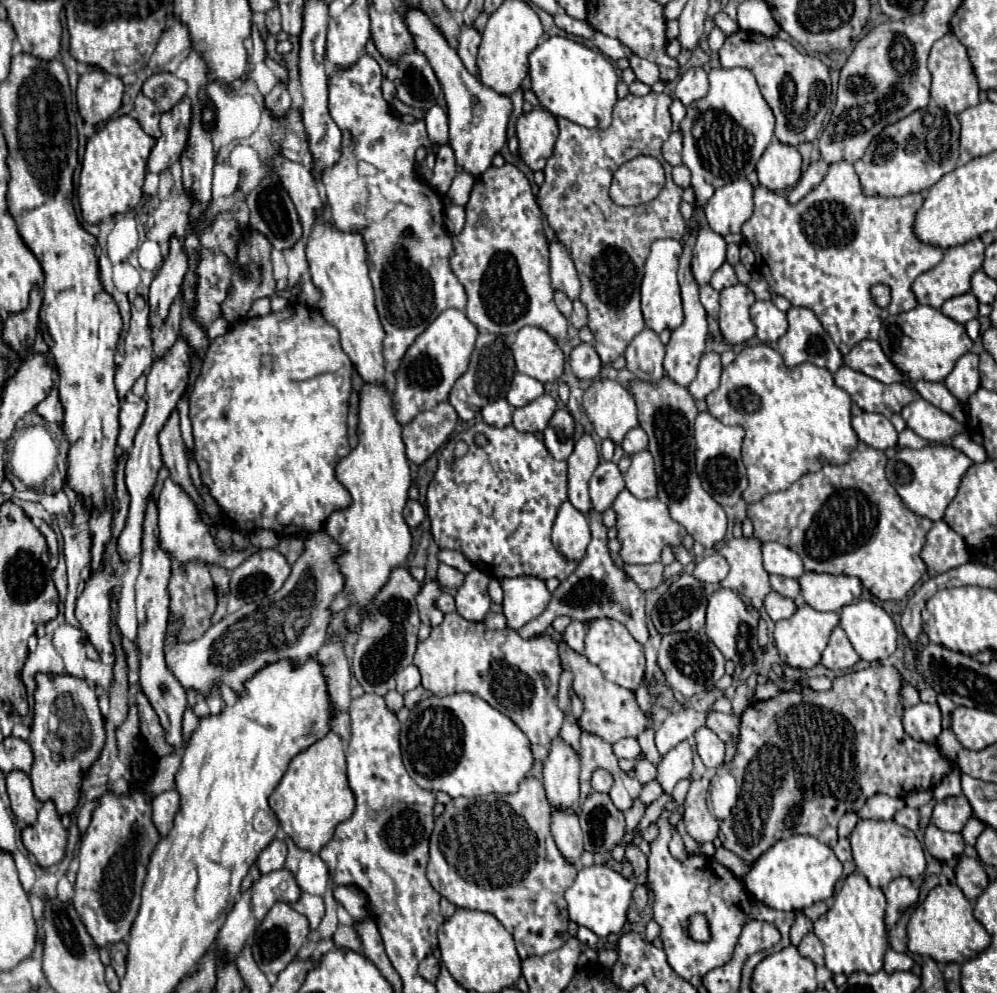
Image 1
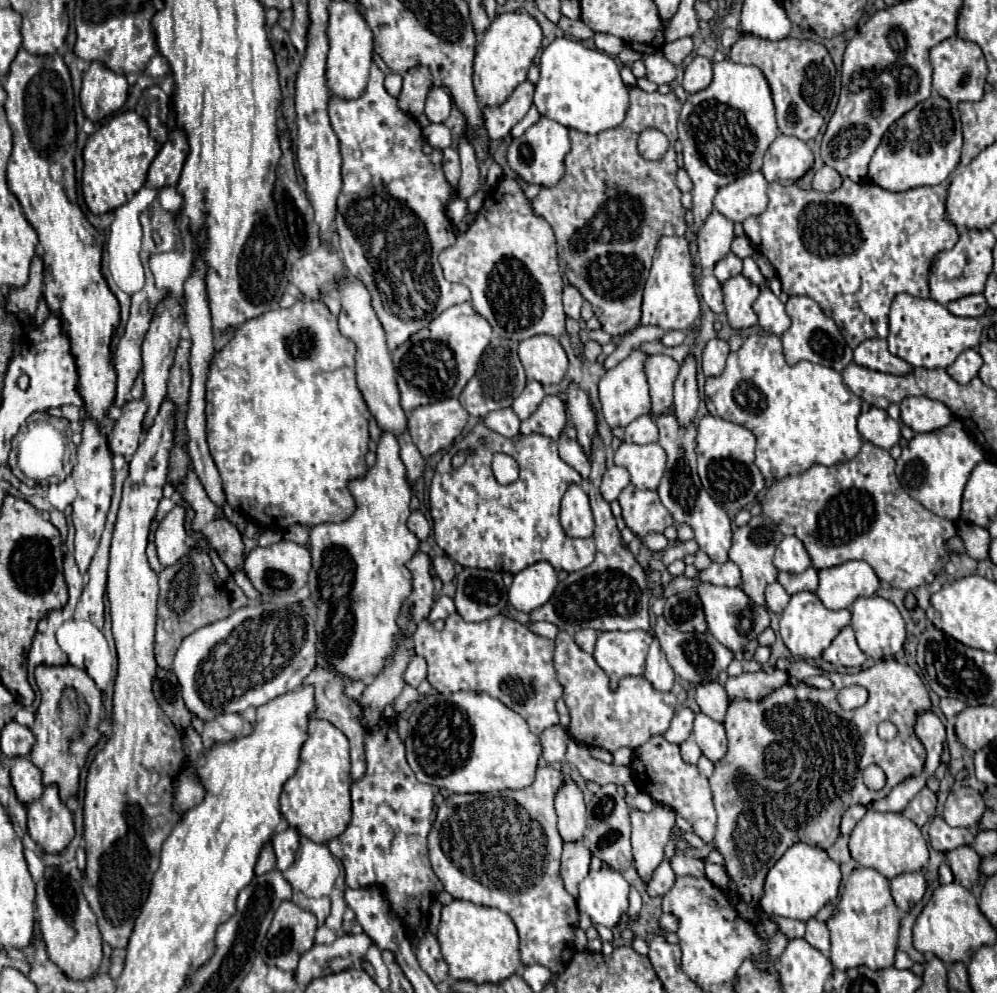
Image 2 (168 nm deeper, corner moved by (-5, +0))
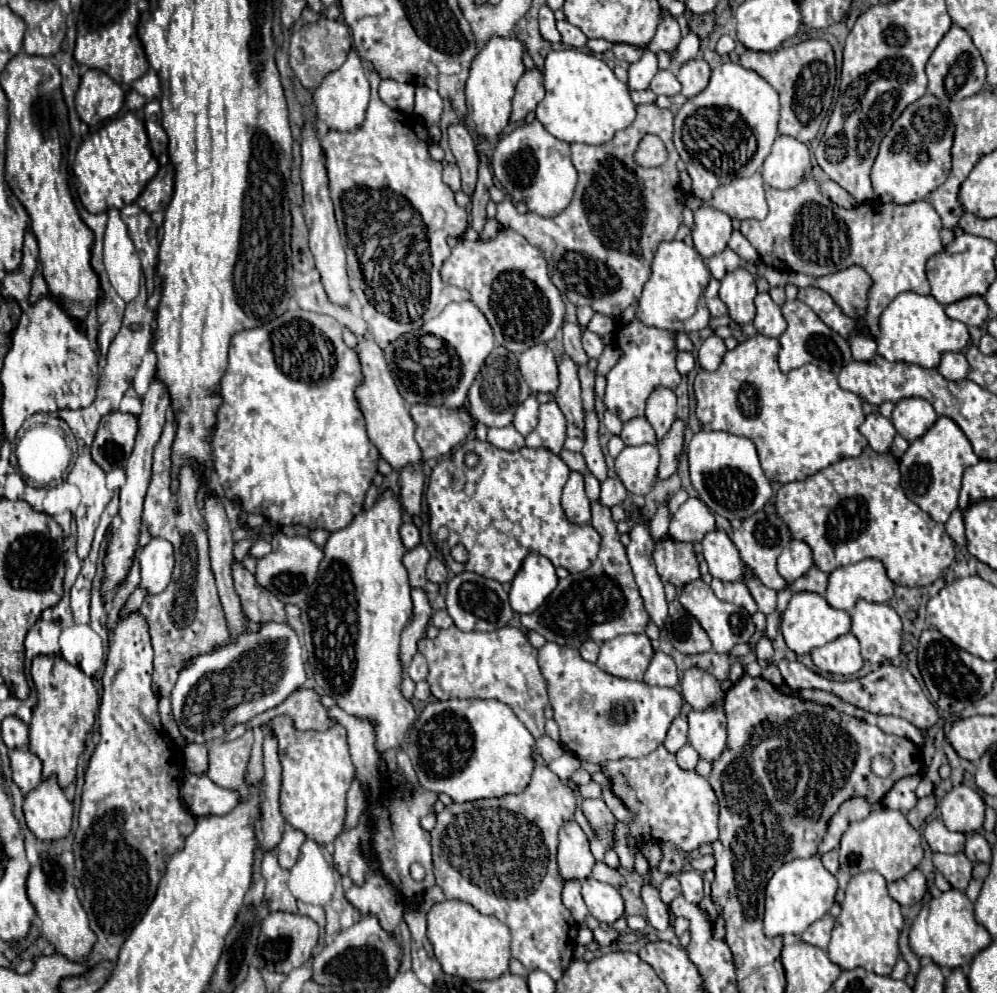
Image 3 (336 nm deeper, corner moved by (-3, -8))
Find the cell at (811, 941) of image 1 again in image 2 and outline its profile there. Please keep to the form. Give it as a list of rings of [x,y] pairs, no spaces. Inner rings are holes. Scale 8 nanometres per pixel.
[[[816,917],[808,919],[804,939],[810,945],[814,945],[816,949],[820,949],[824,955],[828,955],[828,951],[830,951],[830,933],[828,933],[828,927],[826,927],[824,921],[818,921]]]

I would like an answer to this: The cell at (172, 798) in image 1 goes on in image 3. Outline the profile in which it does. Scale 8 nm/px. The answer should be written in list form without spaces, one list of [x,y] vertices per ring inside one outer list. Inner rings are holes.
[[[188,773],[180,785],[182,801],[190,809],[194,817],[200,815],[226,815],[234,809],[234,805],[240,799],[240,793],[232,789],[222,789],[216,783],[212,783],[206,775]]]

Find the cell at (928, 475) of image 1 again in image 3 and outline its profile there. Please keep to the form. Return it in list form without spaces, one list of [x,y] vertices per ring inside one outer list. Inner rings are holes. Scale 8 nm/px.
[[[938,417],[938,421],[928,429],[926,435],[912,441],[908,451],[900,459],[902,489],[906,497],[916,503],[934,521],[946,523],[952,511],[958,509],[958,493],[962,485],[962,475],[968,467],[976,465],[980,459],[972,451],[970,441],[962,429],[948,417]]]

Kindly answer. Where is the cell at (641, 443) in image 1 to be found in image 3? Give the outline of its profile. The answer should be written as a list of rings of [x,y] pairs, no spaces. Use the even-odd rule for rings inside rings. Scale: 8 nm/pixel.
[[[638,417],[638,419],[630,419],[628,423],[624,423],[624,429],[620,433],[620,439],[624,441],[624,445],[656,445],[656,433],[652,429],[652,425],[648,425],[646,417]]]

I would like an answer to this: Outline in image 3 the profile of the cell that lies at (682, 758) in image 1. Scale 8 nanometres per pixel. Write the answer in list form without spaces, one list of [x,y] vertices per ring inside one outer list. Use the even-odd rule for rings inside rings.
[[[684,745],[684,747],[676,753],[676,759],[678,759],[678,765],[680,765],[682,769],[692,771],[692,769],[696,767],[696,763],[698,763],[698,753],[696,753],[696,749],[694,749],[692,745]]]

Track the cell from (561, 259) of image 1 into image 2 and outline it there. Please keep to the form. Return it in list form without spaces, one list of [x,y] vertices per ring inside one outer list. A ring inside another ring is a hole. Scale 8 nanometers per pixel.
[[[574,285],[564,287],[564,313],[566,313],[566,317],[580,321],[580,307],[582,307],[582,303],[584,303],[584,299],[578,293],[578,289],[574,289]]]

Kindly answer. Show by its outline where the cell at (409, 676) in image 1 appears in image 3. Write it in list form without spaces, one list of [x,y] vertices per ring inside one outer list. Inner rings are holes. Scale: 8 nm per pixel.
[[[416,653],[416,655],[414,655],[414,659],[412,659],[412,663],[410,663],[410,667],[406,669],[406,673],[408,673],[408,677],[410,677],[414,683],[424,681],[424,679],[426,679],[426,675],[428,675],[428,663],[426,663],[424,655]]]

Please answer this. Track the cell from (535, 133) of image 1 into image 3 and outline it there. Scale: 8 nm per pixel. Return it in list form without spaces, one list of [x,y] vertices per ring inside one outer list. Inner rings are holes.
[[[536,119],[530,125],[516,127],[498,141],[492,157],[492,171],[512,201],[524,201],[530,211],[544,217],[558,215],[562,209],[566,209],[576,187],[576,169],[570,159],[570,145],[550,135]],[[518,153],[528,153],[534,161],[526,163],[526,167],[530,165],[530,169],[524,167],[524,173],[508,171],[508,161],[512,159],[512,155]]]

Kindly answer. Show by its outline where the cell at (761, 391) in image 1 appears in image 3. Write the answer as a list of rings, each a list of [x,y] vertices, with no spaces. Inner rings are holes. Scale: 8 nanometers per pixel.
[[[764,335],[746,339],[744,343],[738,343],[736,349],[726,351],[720,367],[714,373],[700,369],[694,381],[694,393],[696,417],[700,419],[702,429],[728,431],[752,439],[758,449],[764,475],[770,481],[802,481],[840,459],[858,457],[862,449],[868,445],[868,441],[864,441],[864,437],[858,431],[858,427],[864,421],[862,399],[842,389],[838,385],[838,379],[830,371],[824,371],[810,363],[790,373],[782,373],[778,367],[778,343],[776,339]]]

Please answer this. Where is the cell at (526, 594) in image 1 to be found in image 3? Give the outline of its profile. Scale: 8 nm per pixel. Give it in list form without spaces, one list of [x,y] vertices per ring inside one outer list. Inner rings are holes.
[[[530,553],[512,581],[510,607],[520,615],[532,613],[544,603],[544,599],[556,589],[556,585],[558,577],[550,559]]]

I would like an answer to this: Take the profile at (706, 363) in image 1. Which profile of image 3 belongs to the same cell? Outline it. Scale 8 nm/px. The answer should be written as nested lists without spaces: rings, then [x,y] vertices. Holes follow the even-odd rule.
[[[710,335],[698,349],[698,365],[704,371],[716,371],[724,353],[726,353],[726,345],[724,345],[722,337]]]

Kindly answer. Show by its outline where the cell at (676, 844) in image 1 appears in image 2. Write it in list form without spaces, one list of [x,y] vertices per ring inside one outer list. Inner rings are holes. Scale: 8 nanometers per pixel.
[[[676,853],[672,857],[672,869],[678,877],[682,875],[690,875],[690,877],[704,877],[704,861],[700,859],[692,859],[692,857],[684,857],[680,853]]]

